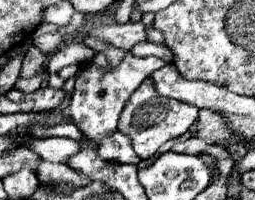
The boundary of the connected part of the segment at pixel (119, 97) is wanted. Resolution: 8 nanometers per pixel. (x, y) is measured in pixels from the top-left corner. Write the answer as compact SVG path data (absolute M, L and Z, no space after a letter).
M126 53L124 61L120 65L116 65L112 71L100 71L92 65L88 65L82 73L80 73L80 83L76 83L74 93L72 93L72 101L66 109L66 115L72 119L72 123L94 143L102 143L102 139L106 139L108 135L112 135L116 131L116 123L120 117L120 111L124 107L124 103L128 101L128 97L138 89L138 85L156 69L164 67L166 61L160 57L134 57L132 53Z

